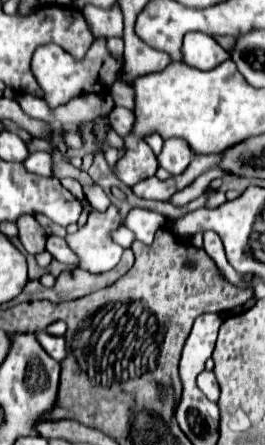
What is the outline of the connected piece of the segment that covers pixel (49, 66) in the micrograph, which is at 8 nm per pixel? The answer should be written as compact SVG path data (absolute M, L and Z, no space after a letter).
M96 38L92 48L86 52L86 56L82 60L72 58L70 54L66 54L66 50L62 50L56 44L40 46L32 56L32 72L38 80L38 84L44 92L44 100L50 108L68 104L70 100L80 98L84 94L101 94L104 90L110 92L110 88L116 84L122 68L124 68L124 56L114 56L106 48L106 38Z

